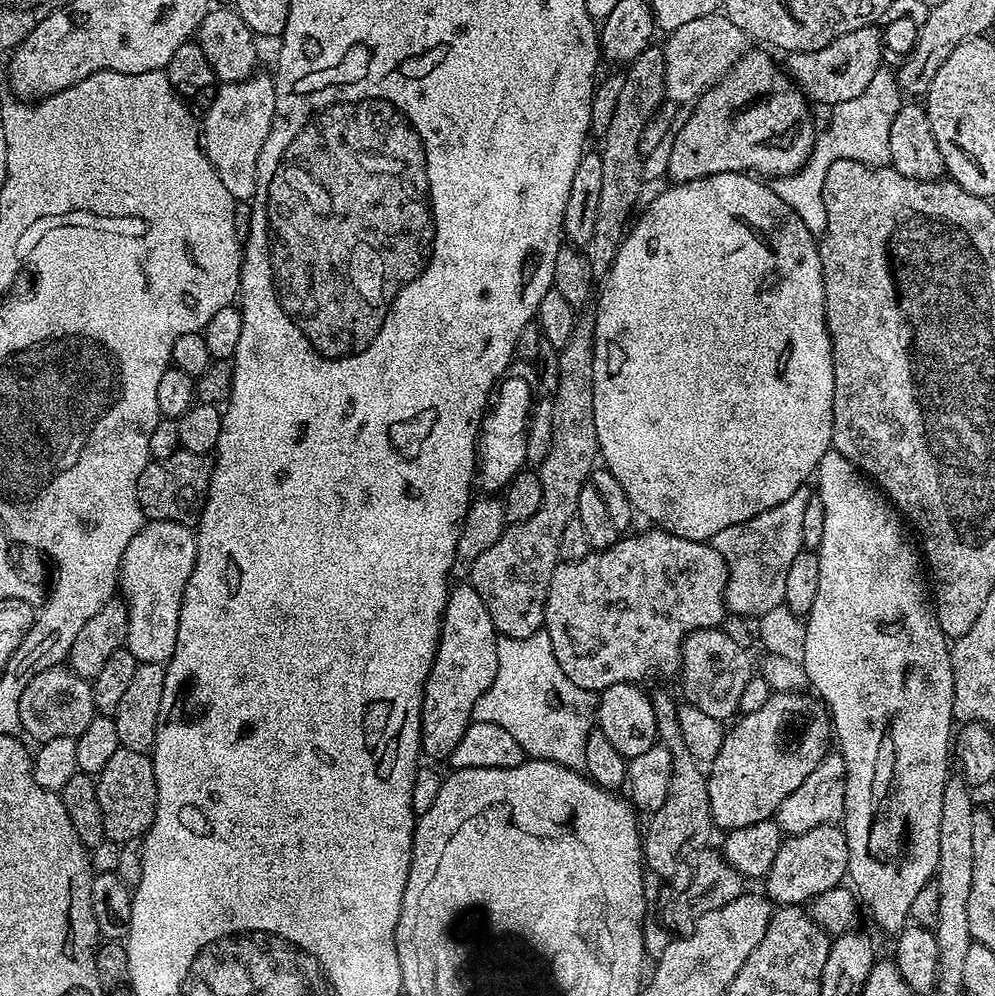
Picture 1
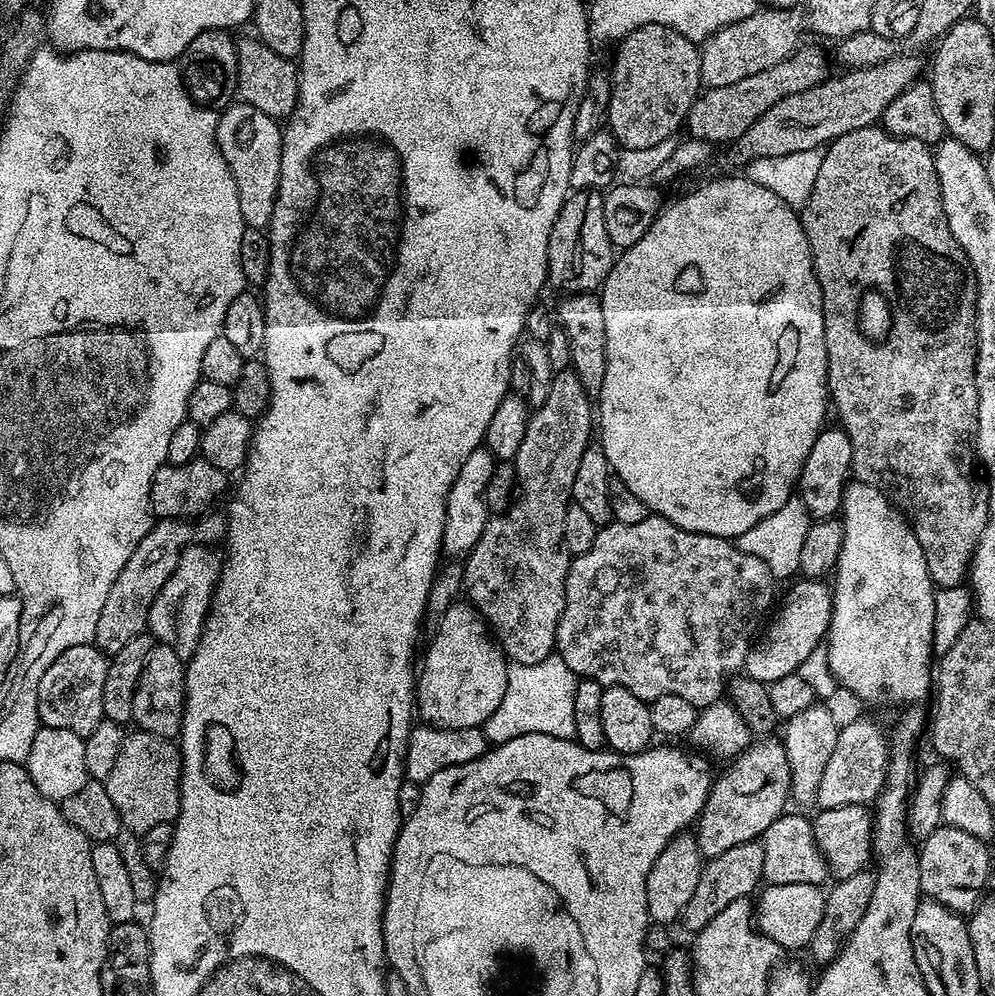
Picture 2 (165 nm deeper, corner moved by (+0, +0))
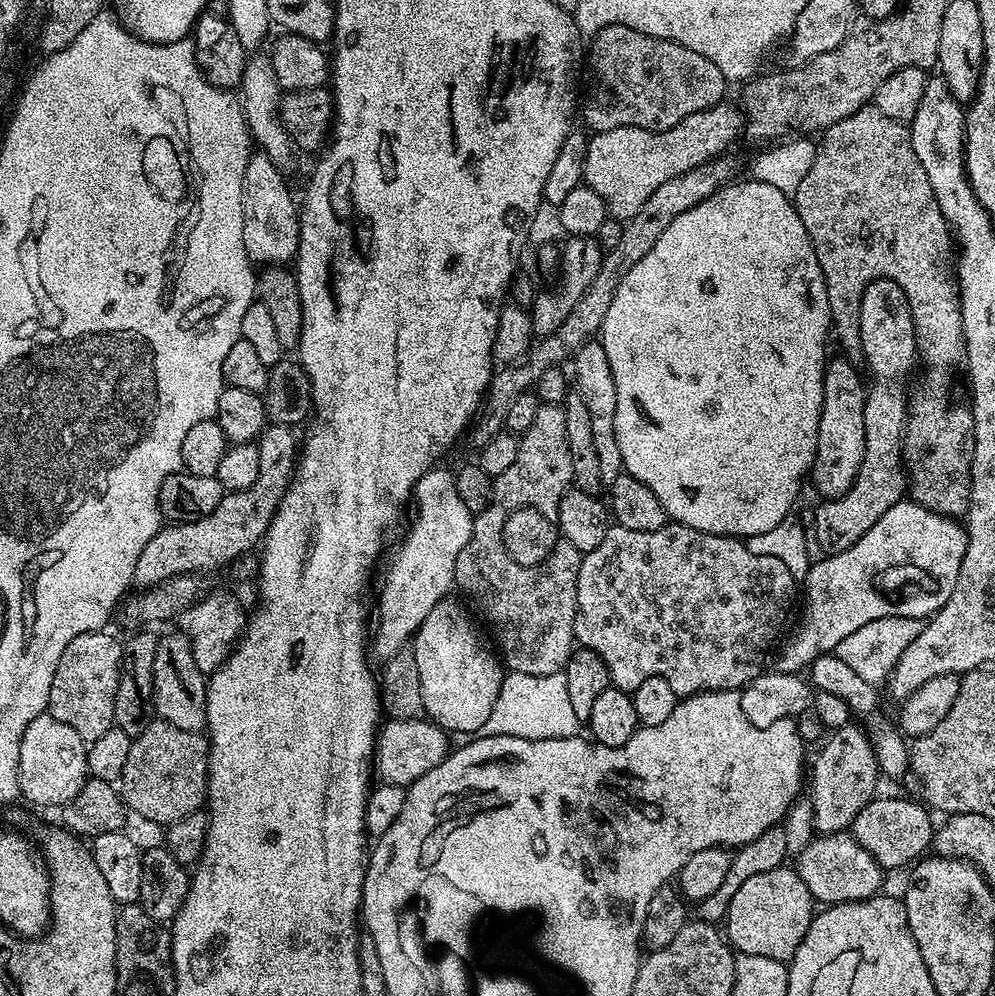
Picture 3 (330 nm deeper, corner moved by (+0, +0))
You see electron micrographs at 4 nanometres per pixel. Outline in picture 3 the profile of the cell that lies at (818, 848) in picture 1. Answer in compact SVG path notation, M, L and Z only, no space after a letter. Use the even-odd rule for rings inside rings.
M882 796L873 798L869 804L862 806L862 810L858 810L850 835L858 841L862 850L869 852L880 863L881 868L907 869L932 848L933 813L923 803L915 804L912 800L899 800L896 796Z

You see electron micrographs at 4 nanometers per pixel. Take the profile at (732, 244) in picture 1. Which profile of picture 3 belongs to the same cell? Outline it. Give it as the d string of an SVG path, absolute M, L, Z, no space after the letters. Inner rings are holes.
M751 178L739 180L724 185L710 198L698 202L698 206L686 210L686 214L678 214L678 218L674 218L674 222L666 226L666 231L662 234L662 238L658 238L658 242L654 242L650 254L646 254L646 258L642 258L642 262L635 264L626 273L626 278L622 278L614 294L614 302L610 302L610 311L606 313L604 324L600 327L598 339L606 350L606 358L610 362L610 374L614 374L614 390L618 390L618 410L614 410L614 438L618 438L618 450L622 450L624 472L638 478L638 482L646 482L646 486L654 490L658 502L662 502L662 506L675 523L685 524L694 530L702 530L706 534L715 536L747 538L754 534L766 534L766 530L774 530L778 522L789 519L791 512L788 511L795 506L796 499L800 496L800 483L803 480L805 483L806 477L811 473L814 454L818 446L818 422L824 397L824 365L826 363L824 343L830 340L832 315L830 314L830 302L826 298L826 282L822 274L822 266L818 266L818 258L814 254L810 234L806 234L806 226L802 226L802 218L798 218L795 203L790 199L789 193L778 190L775 186L766 186L766 182L758 182Z

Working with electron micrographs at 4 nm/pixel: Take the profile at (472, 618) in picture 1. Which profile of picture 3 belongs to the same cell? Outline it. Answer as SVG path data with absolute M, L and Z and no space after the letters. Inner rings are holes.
M452 599L440 600L438 606L426 614L426 622L422 622L410 647L414 658L418 658L422 702L427 719L449 734L476 734L485 724L486 718L490 718L494 702L498 702L506 672L497 653L484 645L467 610Z

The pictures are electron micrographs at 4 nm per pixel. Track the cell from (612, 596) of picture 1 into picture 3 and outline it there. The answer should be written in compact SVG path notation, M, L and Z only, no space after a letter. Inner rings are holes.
M669 522L662 530L626 530L619 526L609 526L606 538L594 550L583 553L578 570L578 594L576 595L576 617L574 618L575 643L581 648L594 650L602 662L606 662L608 678L613 688L621 688L629 694L636 692L646 678L664 676L674 690L677 698L697 696L700 692L730 692L742 690L754 678L765 671L768 651L776 639L781 639L780 631L788 620L788 611L792 608L792 595L798 592L798 581L792 577L786 565L778 558L766 558L766 554L750 554L747 543L735 536L715 536L702 530L694 530L685 524Z

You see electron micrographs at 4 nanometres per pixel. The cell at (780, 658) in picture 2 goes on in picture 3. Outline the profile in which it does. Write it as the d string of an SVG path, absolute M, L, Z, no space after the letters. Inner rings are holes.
M911 498L902 499L894 506L890 506L890 510L886 510L886 514L882 514L882 518L878 518L878 522L874 522L874 526L870 526L870 530L866 530L866 534L862 534L862 538L858 538L858 542L854 542L854 546L850 546L850 550L842 550L833 556L825 555L809 567L808 575L802 581L802 596L804 592L805 604L804 613L800 616L800 625L797 626L796 633L788 641L786 641L787 639L783 641L783 644L785 643L784 653L780 656L779 671L803 673L819 656L835 653L838 644L848 634L854 633L854 630L861 629L862 626L875 619L886 618L890 615L896 615L898 618L920 620L931 618L939 608L946 606L946 602L950 598L950 590L954 590L954 582L958 582L958 570L962 566L962 558L966 554L967 545L968 533L965 525L959 519L926 510L926 506L916 503Z

